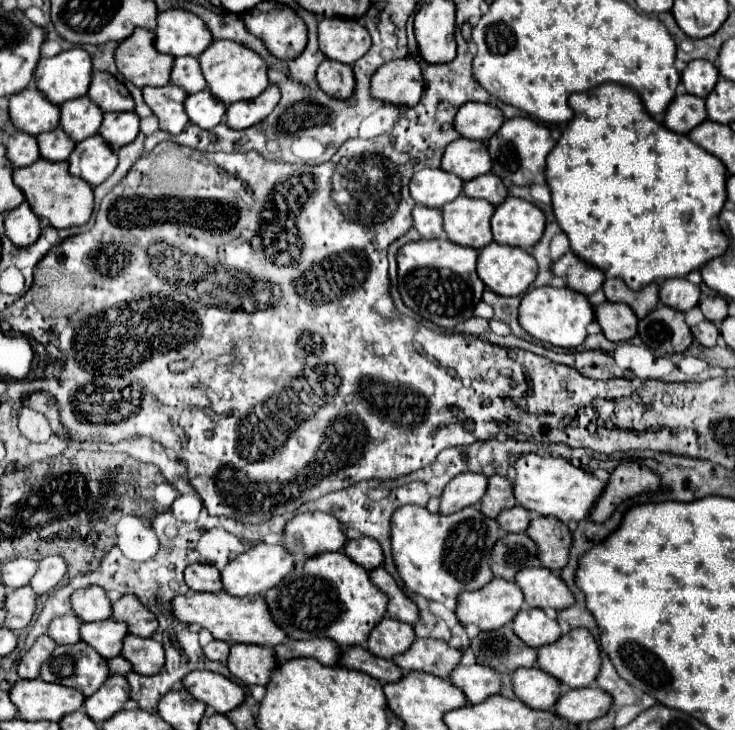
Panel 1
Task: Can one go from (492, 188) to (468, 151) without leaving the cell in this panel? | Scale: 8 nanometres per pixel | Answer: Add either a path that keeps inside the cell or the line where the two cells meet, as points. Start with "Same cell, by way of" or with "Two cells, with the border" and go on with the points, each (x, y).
Two cells, with the border (463, 182), (467, 182), (468, 180), (476, 179), (478, 176), (483, 176), (484, 174), (491, 173)

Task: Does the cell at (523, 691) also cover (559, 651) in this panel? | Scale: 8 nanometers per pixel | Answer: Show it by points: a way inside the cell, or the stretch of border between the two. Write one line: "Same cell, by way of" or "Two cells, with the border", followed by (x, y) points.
Two cells, with the border (537, 666), (541, 668), (541, 671), (548, 672), (549, 675), (552, 675), (554, 678), (560, 680), (561, 685), (563, 685), (564, 688)

